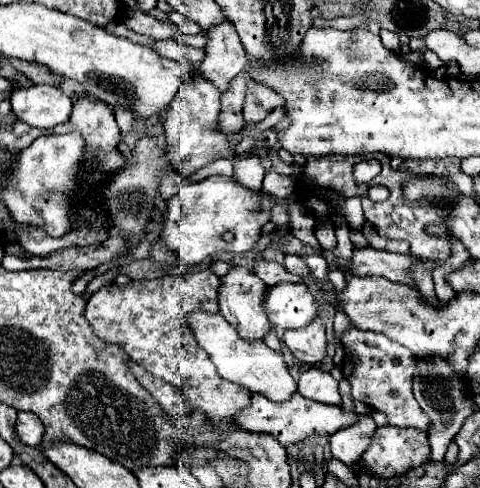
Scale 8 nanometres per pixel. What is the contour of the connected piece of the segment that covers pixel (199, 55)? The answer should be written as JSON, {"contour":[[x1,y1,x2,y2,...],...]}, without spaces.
{"contour":[[173,38,159,40,159,42,153,44,153,48,159,50,161,56,167,56,167,58,187,58,187,60,193,60,195,64,201,64,203,58,205,58,205,50,203,48,185,46,183,42,177,42]]}

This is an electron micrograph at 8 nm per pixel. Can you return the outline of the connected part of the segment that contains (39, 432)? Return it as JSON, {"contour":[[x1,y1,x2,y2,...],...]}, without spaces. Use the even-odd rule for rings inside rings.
{"contour":[[19,412,17,414,17,436,29,444,29,446,39,446,41,444,41,436,43,436,43,424,41,420,31,414,31,412]]}

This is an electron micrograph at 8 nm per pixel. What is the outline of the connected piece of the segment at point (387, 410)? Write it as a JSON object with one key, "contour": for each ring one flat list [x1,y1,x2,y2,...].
{"contour":[[355,326,343,332,341,346,345,350,343,376,351,384,353,400,359,400,369,408,383,412,387,416,389,426,417,428,421,432,429,432,431,420,421,410,419,402,413,396,411,380,419,372,419,360,415,358,413,352,409,352,405,346,389,340,383,334,375,334,375,332,367,334]]}

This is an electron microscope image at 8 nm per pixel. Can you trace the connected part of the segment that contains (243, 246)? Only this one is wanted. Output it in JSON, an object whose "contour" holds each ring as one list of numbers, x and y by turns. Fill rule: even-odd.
{"contour":[[211,176,201,182,183,184,177,196,166,205,165,224,161,240,167,250,175,252,185,266,197,266,217,252,245,254,255,248,263,224,269,222,273,202,261,198,259,192,237,184,233,178],[231,232,233,242,225,242,223,234]]}

